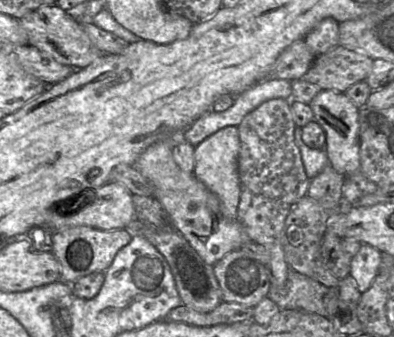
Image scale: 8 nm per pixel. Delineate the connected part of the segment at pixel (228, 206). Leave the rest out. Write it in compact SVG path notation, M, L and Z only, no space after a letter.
M236 126L220 129L197 145L194 151L196 178L217 195L223 215L230 220L237 219L241 196L239 154L240 137Z

